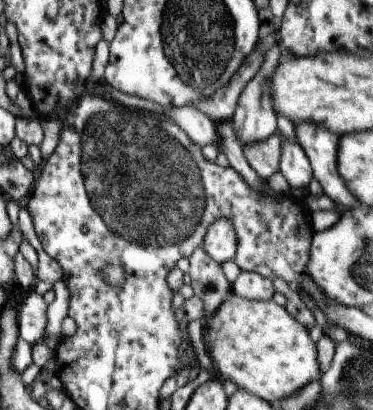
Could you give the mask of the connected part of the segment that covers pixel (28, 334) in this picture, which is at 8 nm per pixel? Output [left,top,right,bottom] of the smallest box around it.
[18,292,47,346]

